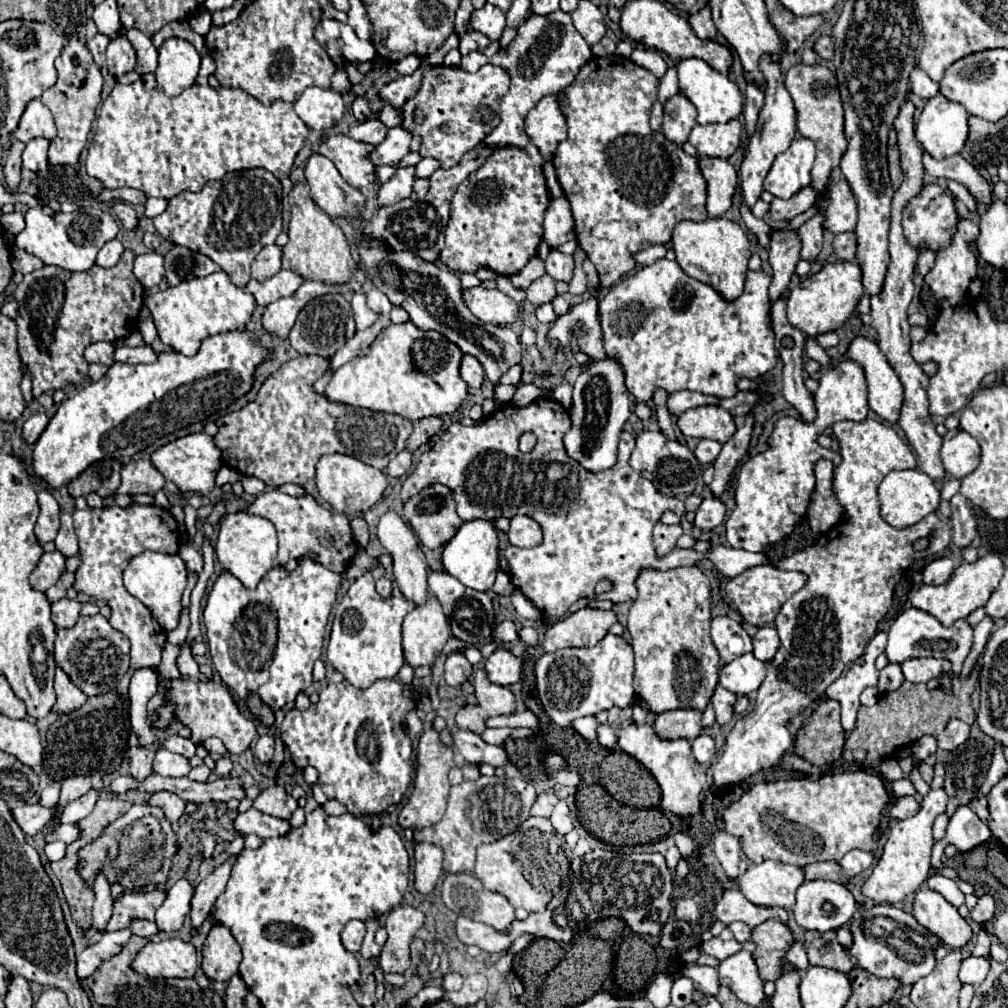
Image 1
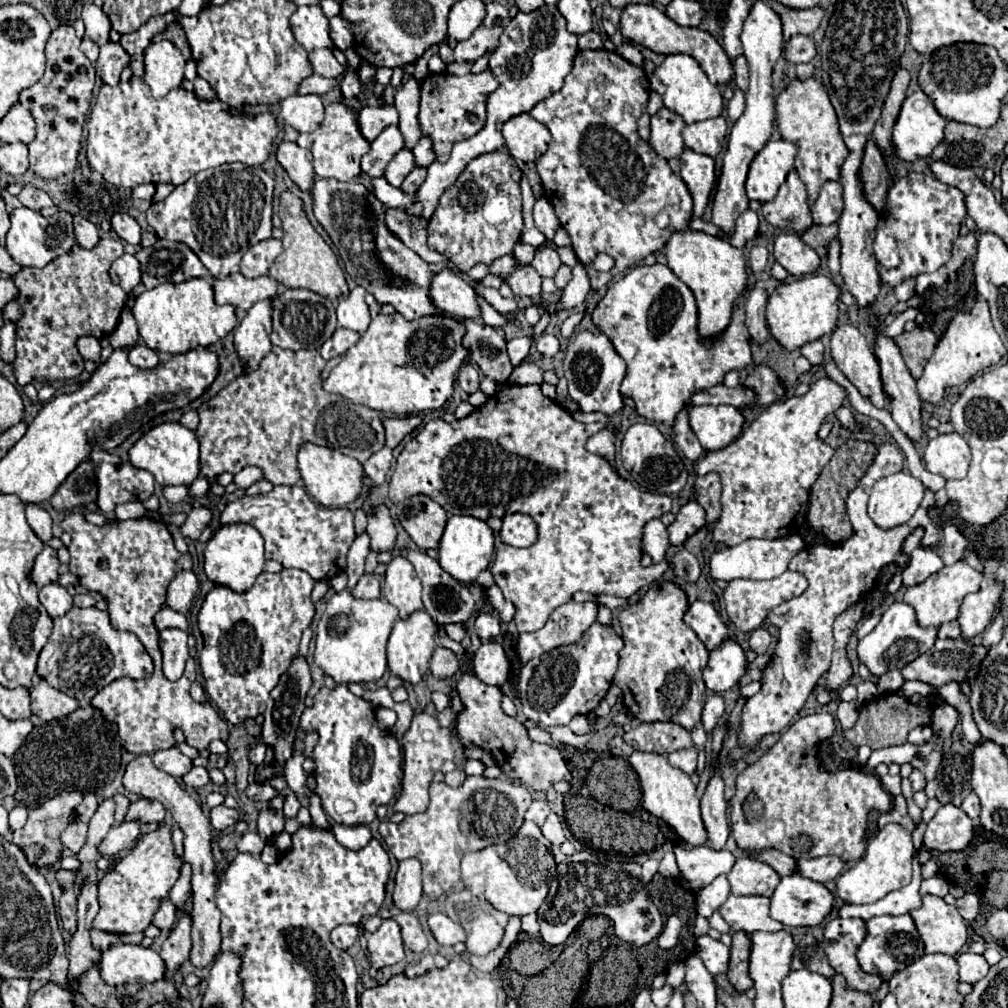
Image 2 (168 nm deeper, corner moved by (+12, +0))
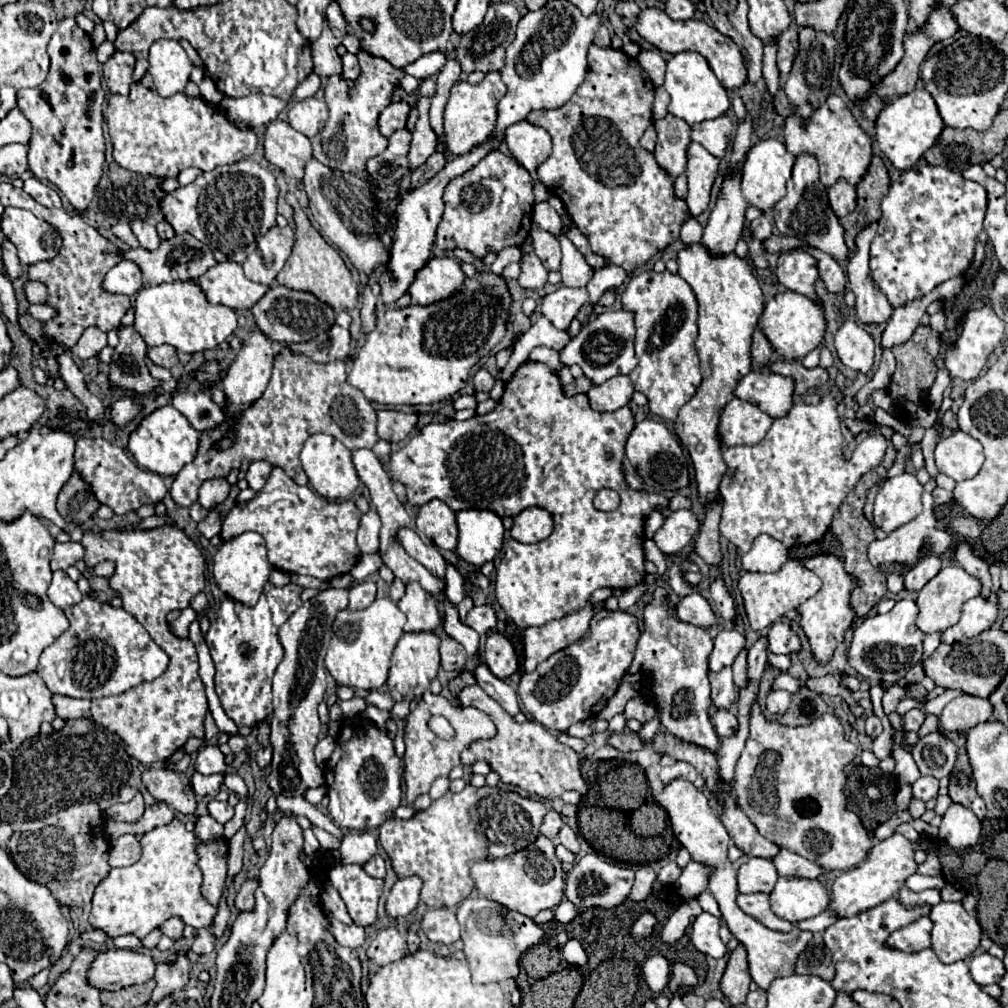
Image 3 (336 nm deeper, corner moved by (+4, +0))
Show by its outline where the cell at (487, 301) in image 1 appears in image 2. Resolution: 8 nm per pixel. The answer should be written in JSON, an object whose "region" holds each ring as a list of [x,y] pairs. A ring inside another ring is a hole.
{"region":[[[444,269],[434,275],[432,301],[438,309],[456,317],[478,319],[482,315],[476,291],[450,269]]]}

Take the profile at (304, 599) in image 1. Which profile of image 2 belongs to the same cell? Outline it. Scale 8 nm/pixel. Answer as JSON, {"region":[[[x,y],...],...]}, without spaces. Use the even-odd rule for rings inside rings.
{"region":[[[282,569],[280,573],[260,573],[252,589],[246,593],[236,593],[224,585],[216,585],[208,591],[198,613],[198,627],[204,637],[204,649],[200,651],[198,659],[206,681],[206,691],[224,713],[228,723],[244,723],[246,719],[264,713],[270,691],[278,685],[280,675],[288,671],[292,659],[298,653],[302,631],[312,623],[314,601],[310,595],[314,583],[316,581],[300,569]]]}

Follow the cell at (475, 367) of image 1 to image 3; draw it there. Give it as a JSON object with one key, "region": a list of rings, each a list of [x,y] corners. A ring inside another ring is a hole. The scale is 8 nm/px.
{"region":[[[480,369],[480,371],[474,375],[474,387],[476,387],[476,391],[488,393],[488,391],[494,387],[494,377],[492,377],[486,369]]]}

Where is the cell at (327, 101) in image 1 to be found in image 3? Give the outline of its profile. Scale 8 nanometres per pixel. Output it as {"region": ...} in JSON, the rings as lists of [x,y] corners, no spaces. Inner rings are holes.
{"region":[[[318,97],[296,101],[290,105],[288,111],[288,123],[300,133],[306,133],[308,137],[320,133],[320,129],[326,125],[326,119],[328,119],[328,107]]]}

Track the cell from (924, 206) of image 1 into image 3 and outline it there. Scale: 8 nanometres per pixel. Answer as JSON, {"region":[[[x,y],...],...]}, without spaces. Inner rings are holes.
{"region":[[[920,163],[902,171],[880,205],[882,217],[870,253],[872,279],[894,309],[922,299],[936,285],[966,273],[982,231],[986,205],[986,189],[948,167]]]}

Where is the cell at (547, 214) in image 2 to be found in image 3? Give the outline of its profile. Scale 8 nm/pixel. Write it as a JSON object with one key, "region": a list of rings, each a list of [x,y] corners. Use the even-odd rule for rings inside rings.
{"region":[[[546,201],[534,205],[532,221],[534,221],[540,229],[550,231],[550,233],[556,233],[556,235],[558,235],[560,229],[562,229],[562,219],[560,219],[560,215],[558,215]]]}

